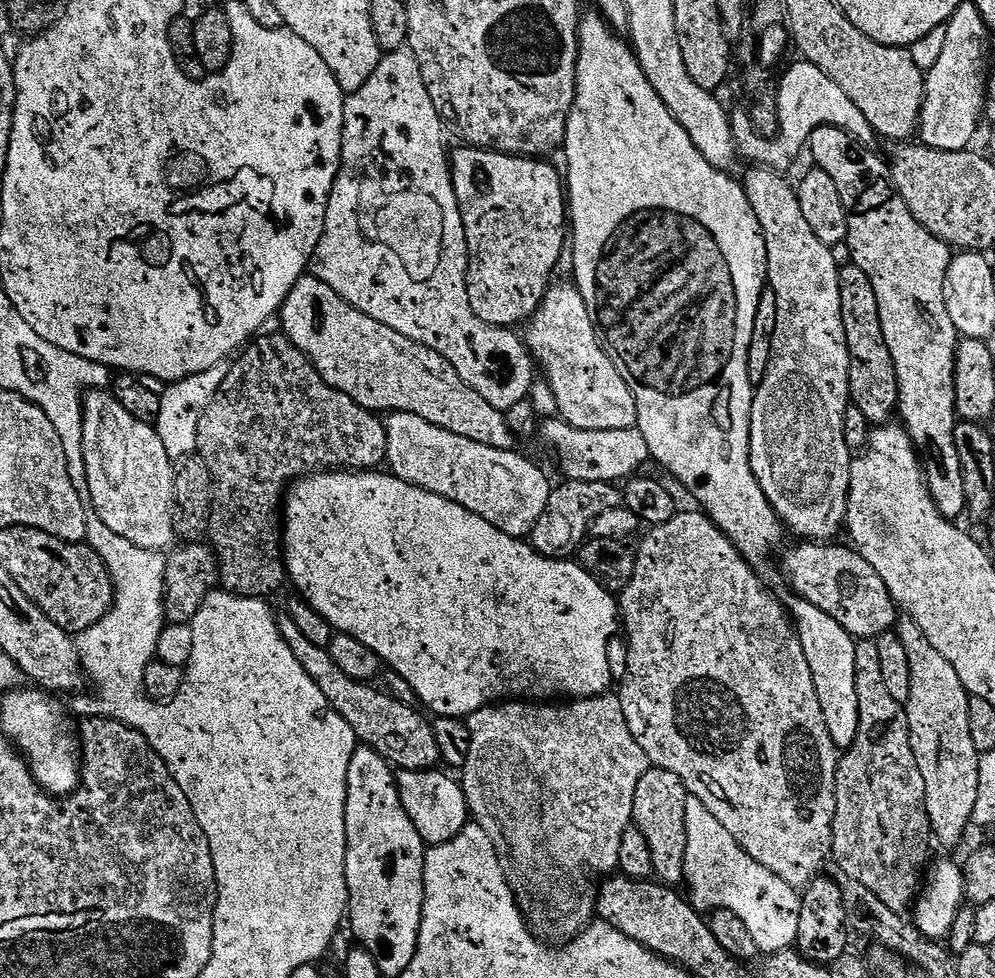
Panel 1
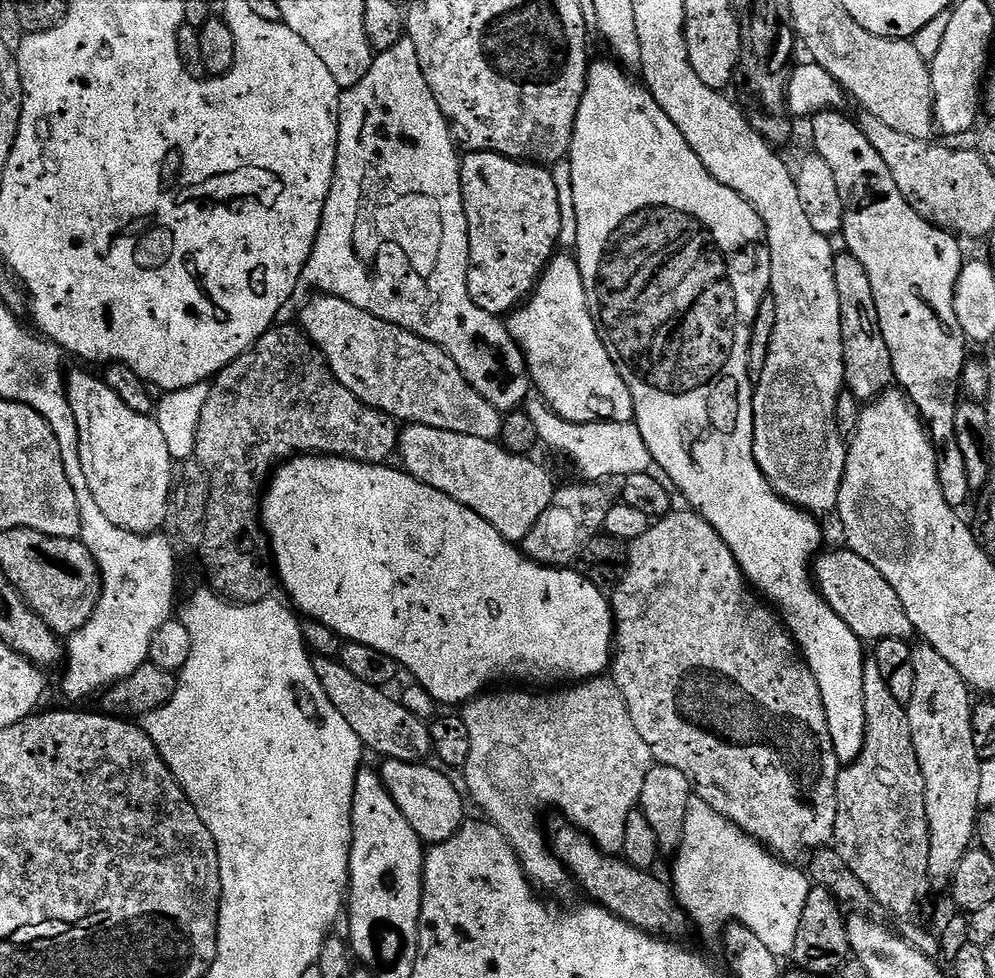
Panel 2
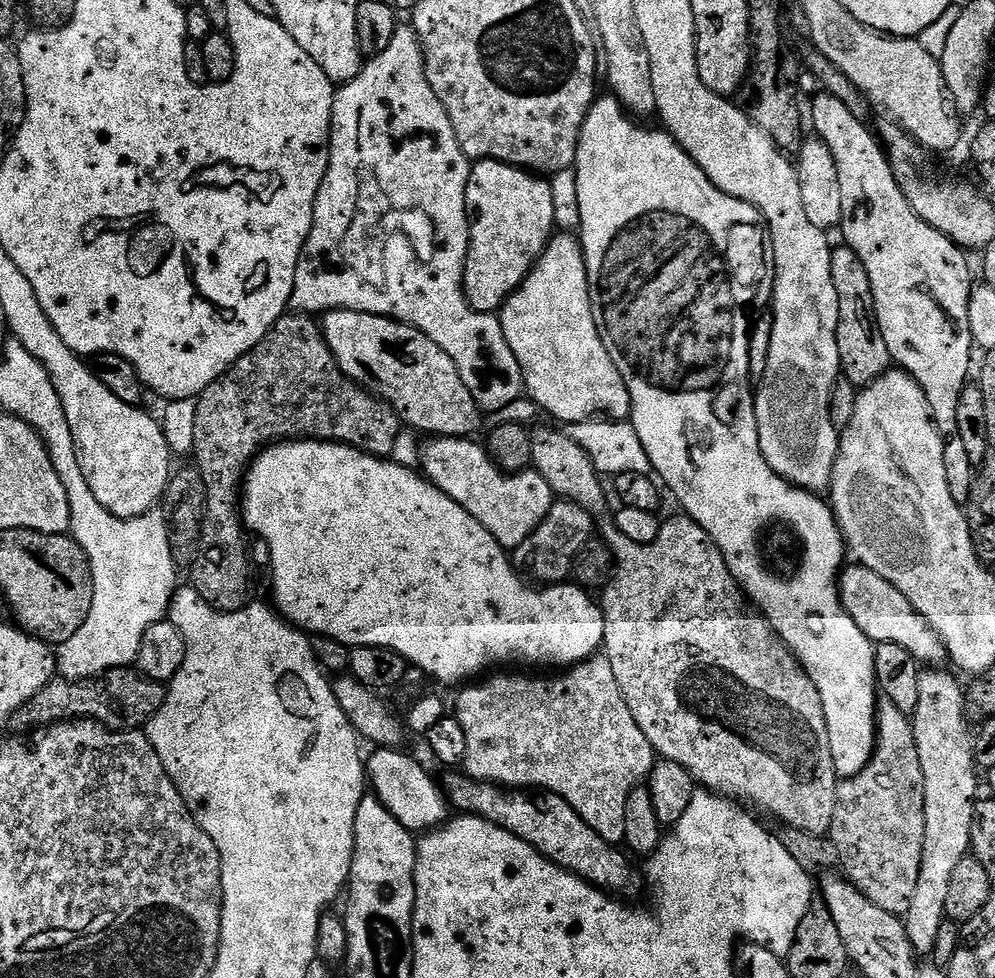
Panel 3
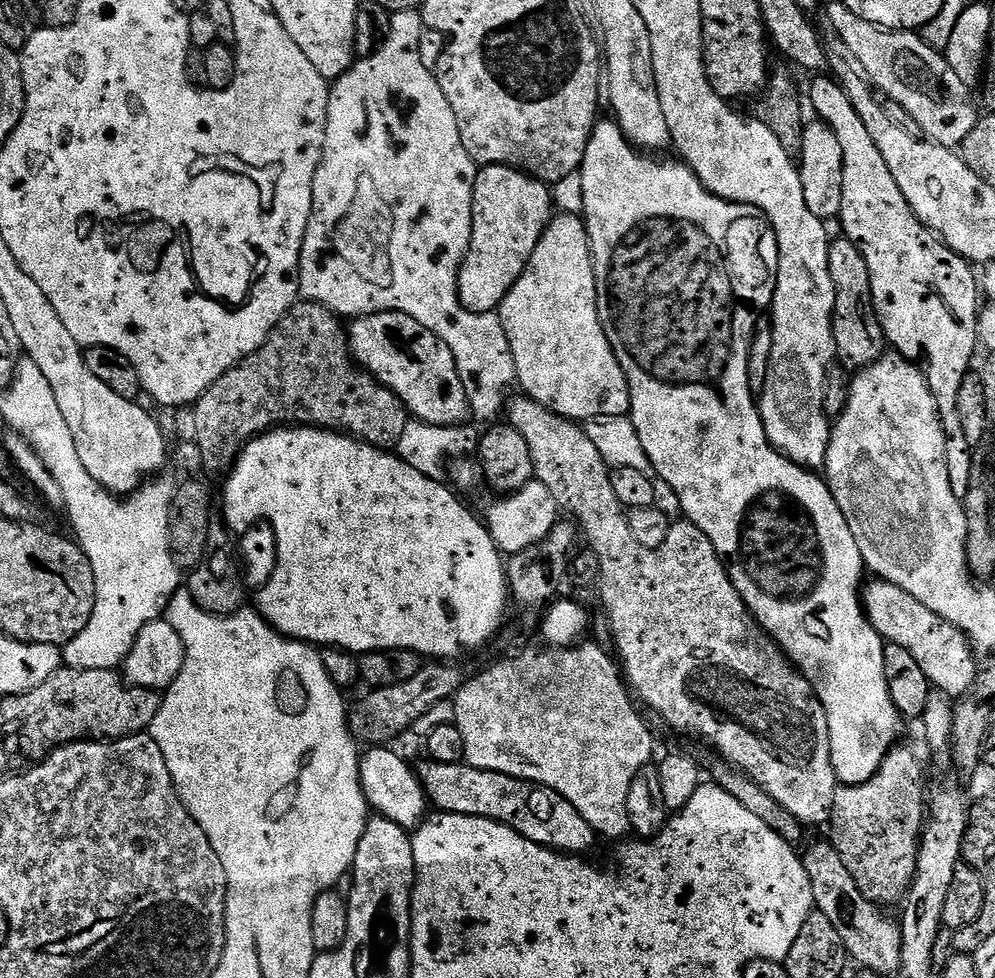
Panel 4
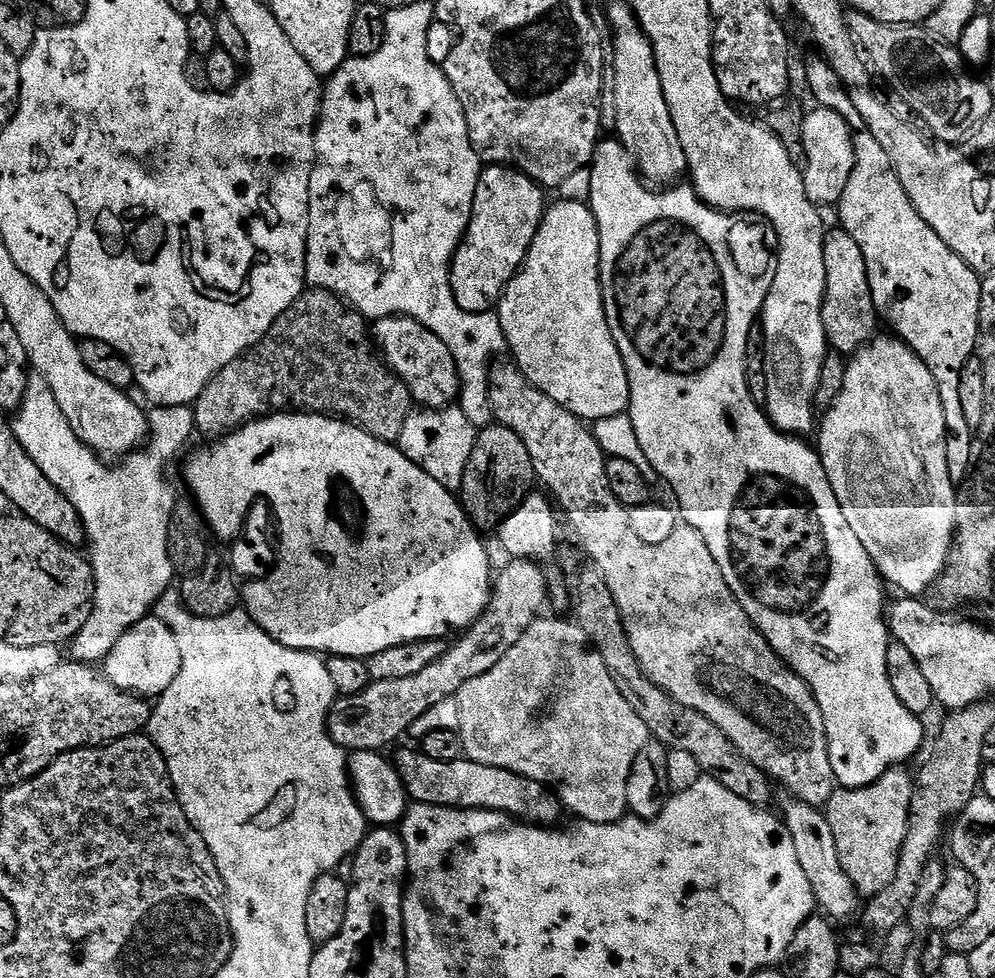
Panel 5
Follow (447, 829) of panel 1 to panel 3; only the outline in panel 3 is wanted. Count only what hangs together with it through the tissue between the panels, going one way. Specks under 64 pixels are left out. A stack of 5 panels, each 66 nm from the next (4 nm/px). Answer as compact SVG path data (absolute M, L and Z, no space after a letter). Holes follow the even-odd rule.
M376 748L373 753L366 760L366 776L371 791L408 832L427 834L449 819L450 804L442 795L441 785L432 781L431 774L414 757L395 748Z

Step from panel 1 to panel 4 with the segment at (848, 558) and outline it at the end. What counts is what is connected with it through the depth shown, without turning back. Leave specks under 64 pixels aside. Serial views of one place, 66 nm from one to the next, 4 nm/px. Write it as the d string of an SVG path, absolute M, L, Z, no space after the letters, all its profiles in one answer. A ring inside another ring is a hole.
M872 578L863 585L862 603L870 626L881 638L894 646L902 646L922 666L929 684L937 693L949 698L959 698L970 690L978 671L978 663L972 655L974 649L967 635L948 624L934 610L922 606L918 598L906 594L888 580ZM869 583L869 584L868 584Z

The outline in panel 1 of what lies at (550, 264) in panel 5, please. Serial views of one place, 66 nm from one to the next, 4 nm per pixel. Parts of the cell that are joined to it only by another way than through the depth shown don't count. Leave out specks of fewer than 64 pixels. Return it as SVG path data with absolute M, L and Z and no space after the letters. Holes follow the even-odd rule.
M553 283L544 295L543 302L527 321L528 336L526 343L533 361L542 371L543 379L548 381L550 390L554 390L554 398L558 402L559 419L565 420L578 430L626 430L636 427L638 410L634 402L634 394L630 394L630 386L622 382L622 374L614 370L614 362L605 354L600 339L596 336L596 327L586 310L586 302L575 283Z

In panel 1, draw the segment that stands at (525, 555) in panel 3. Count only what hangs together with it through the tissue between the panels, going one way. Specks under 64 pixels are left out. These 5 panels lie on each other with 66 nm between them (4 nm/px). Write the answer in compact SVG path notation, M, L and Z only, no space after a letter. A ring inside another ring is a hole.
M565 479L564 484L557 483L550 494L550 502L546 502L546 510L538 522L534 522L534 530L530 533L530 543L538 554L551 560L566 560L579 553L581 544L589 539L592 523L598 514L606 514L606 510L621 507L624 493L616 484L606 482L578 482Z

